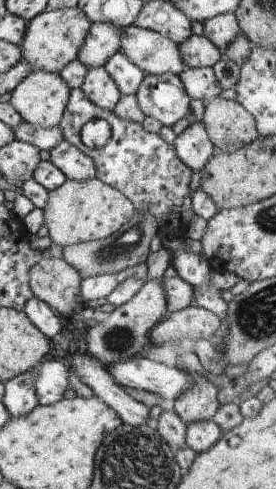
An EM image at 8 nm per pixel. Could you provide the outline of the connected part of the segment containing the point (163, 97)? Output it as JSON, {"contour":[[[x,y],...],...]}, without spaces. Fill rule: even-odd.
{"contour":[[[174,73],[145,75],[135,96],[145,116],[151,116],[167,127],[186,119],[191,112],[192,99],[186,93],[181,78]]]}

